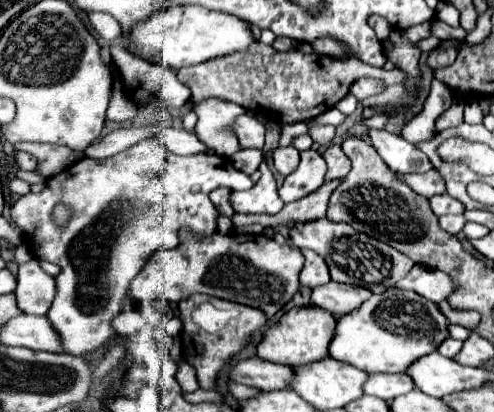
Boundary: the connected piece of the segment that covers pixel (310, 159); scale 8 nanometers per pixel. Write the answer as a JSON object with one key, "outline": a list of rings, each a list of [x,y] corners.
{"outline":[[[309,148],[301,152],[301,162],[297,166],[295,172],[291,172],[283,186],[279,188],[279,196],[281,200],[287,202],[295,202],[307,194],[311,194],[313,190],[317,190],[323,182],[325,182],[325,160],[321,156],[321,152]]]}

